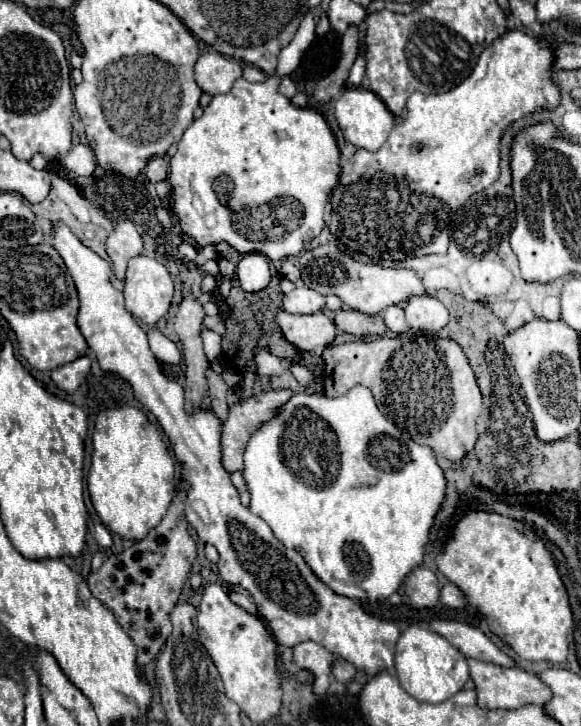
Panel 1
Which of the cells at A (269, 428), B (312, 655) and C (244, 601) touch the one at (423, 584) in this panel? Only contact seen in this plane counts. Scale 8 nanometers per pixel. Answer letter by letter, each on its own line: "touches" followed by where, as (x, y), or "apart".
A: touches (408, 574)
B: apart
C: apart

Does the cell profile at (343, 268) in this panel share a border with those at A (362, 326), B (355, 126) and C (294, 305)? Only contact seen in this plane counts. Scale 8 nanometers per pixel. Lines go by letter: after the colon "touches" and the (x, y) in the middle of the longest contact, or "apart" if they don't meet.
A: touches (361, 311)
B: apart
C: touches (312, 288)

